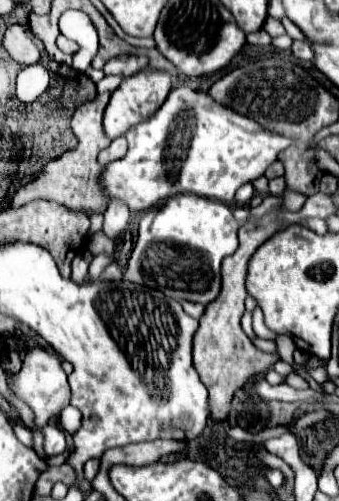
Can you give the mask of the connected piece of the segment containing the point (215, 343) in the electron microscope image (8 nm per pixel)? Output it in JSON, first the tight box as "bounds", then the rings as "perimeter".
{"bounds":[192,207,288,421],"perimeter":[[[278,207],[276,211],[264,215],[262,219],[250,217],[246,227],[240,227],[240,231],[238,231],[240,247],[238,247],[236,255],[226,257],[224,263],[222,263],[222,291],[220,291],[220,297],[206,307],[204,315],[200,317],[200,327],[194,335],[192,363],[194,363],[194,369],[200,375],[200,381],[206,385],[206,389],[210,393],[210,399],[208,399],[210,401],[210,415],[216,421],[226,419],[228,409],[230,409],[230,401],[232,401],[232,395],[234,395],[236,389],[250,383],[256,375],[262,375],[264,371],[268,371],[280,359],[276,353],[272,355],[272,353],[260,351],[244,335],[244,331],[240,327],[240,317],[244,315],[244,299],[248,297],[248,293],[246,293],[248,261],[264,241],[268,241],[276,231],[282,231],[284,227],[288,227],[288,223],[284,223],[280,219],[282,211],[284,211],[284,207]]]}

